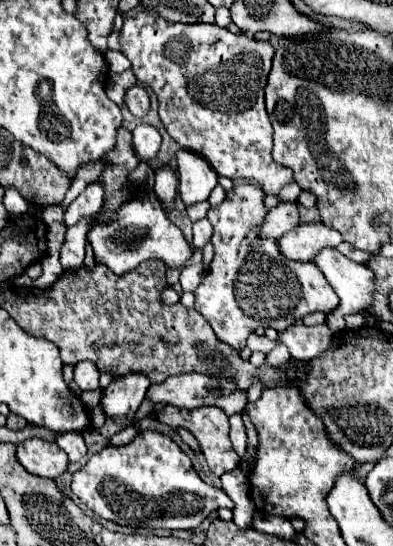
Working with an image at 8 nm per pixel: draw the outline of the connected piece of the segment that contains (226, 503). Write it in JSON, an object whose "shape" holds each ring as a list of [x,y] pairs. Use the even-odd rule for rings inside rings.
{"shape":[[[144,429],[132,443],[114,447],[108,445],[100,453],[92,455],[90,461],[74,473],[72,493],[92,509],[100,519],[124,525],[124,527],[152,527],[152,529],[196,529],[214,509],[234,509],[234,501],[212,485],[206,485],[194,471],[190,457],[164,433]]]}

